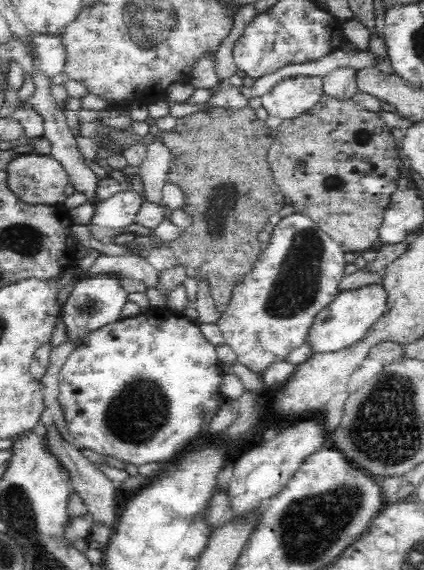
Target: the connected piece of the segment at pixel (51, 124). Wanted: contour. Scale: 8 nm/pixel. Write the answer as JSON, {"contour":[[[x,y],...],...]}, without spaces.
{"contour":[[[35,68],[34,78],[32,78],[32,80],[35,86],[34,93],[30,95],[24,105],[19,108],[24,108],[30,105],[38,109],[38,113],[40,113],[43,118],[44,136],[50,141],[50,146],[52,146],[52,148],[50,148],[50,155],[58,160],[58,162],[60,162],[60,164],[64,167],[64,171],[68,174],[69,184],[72,185],[73,191],[84,194],[84,196],[86,196],[86,202],[90,202],[90,204],[94,206],[94,209],[96,209],[100,202],[99,198],[97,198],[99,180],[96,174],[90,170],[90,167],[88,167],[88,164],[84,161],[85,158],[82,153],[80,153],[80,150],[76,145],[76,140],[66,124],[66,115],[64,115],[64,110],[60,108],[58,102],[52,98],[49,89],[52,82],[50,78],[39,76],[39,74],[35,72]]]}

